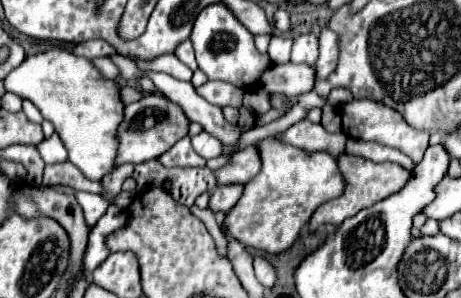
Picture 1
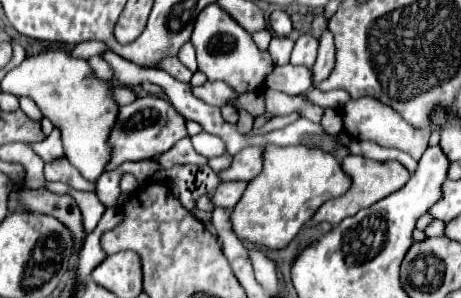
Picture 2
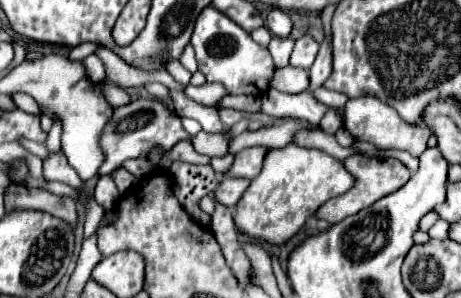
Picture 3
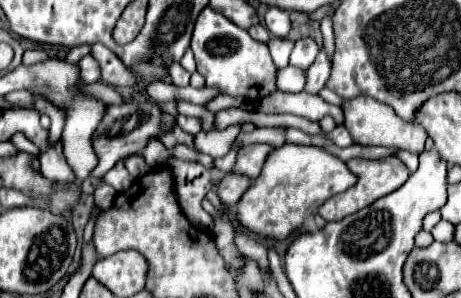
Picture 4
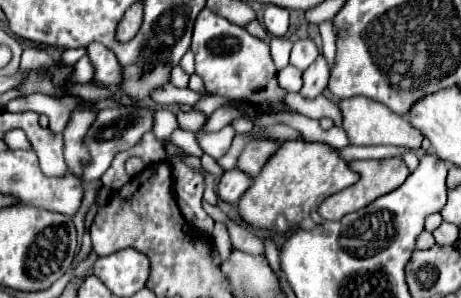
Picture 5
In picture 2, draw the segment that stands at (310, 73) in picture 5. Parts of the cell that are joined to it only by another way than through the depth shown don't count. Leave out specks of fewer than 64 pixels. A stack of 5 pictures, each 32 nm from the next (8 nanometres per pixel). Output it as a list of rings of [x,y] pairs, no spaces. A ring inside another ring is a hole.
[[[324,30],[322,38],[320,38],[320,48],[318,48],[318,58],[312,66],[312,84],[320,84],[322,80],[326,80],[330,76],[334,68],[334,40],[332,40],[332,32]]]

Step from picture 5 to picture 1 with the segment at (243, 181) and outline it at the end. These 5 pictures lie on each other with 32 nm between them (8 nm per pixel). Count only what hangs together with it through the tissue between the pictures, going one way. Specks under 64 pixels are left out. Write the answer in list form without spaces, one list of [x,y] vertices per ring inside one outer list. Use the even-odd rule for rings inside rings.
[[[224,184],[218,186],[214,190],[214,194],[210,196],[210,210],[222,210],[222,212],[230,212],[230,208],[238,202],[238,198],[242,196],[244,186],[242,184]]]

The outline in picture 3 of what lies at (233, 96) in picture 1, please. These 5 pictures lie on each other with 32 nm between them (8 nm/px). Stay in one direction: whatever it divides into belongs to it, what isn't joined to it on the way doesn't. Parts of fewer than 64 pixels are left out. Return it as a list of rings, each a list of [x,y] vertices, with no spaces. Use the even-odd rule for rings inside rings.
[[[204,84],[204,86],[200,86],[200,88],[196,88],[196,86],[186,86],[184,94],[186,94],[188,98],[192,98],[194,102],[212,104],[212,102],[218,102],[218,100],[226,94],[226,90],[224,90],[222,84]]]

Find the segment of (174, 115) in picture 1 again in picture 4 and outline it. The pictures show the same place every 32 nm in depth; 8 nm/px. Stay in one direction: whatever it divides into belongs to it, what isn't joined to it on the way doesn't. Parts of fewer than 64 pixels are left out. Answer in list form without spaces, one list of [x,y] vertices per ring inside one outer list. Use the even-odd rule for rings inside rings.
[[[130,102],[130,104],[122,104],[122,106],[108,106],[104,116],[102,116],[100,126],[96,128],[96,132],[92,136],[92,148],[94,148],[94,154],[98,158],[98,164],[90,172],[90,178],[102,178],[116,164],[116,160],[120,160],[122,156],[136,154],[146,144],[146,140],[150,136],[156,136],[166,148],[174,148],[178,144],[184,144],[184,146],[196,150],[194,136],[184,132],[178,124],[168,134],[160,134],[160,108],[156,104],[150,104],[150,102],[134,104],[134,102]]]

